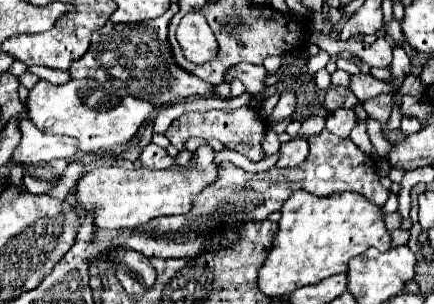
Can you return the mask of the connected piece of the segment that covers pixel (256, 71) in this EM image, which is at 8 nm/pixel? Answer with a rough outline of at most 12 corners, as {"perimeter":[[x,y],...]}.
{"perimeter":[[240,63],[224,73],[224,81],[242,81],[248,93],[264,93],[262,65]]}

